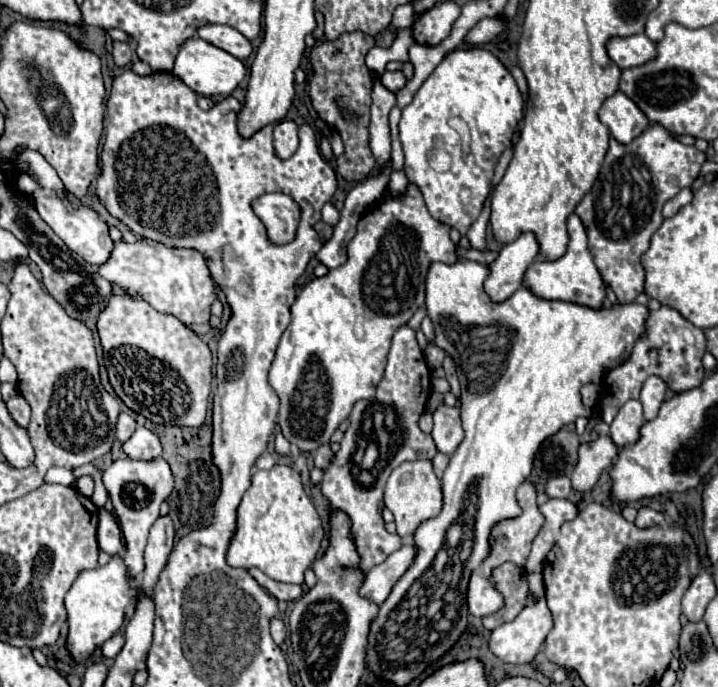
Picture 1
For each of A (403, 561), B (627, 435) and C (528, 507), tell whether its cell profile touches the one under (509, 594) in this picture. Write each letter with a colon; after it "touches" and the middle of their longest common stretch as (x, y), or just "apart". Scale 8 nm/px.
A: apart
B: apart
C: touches (506, 562)

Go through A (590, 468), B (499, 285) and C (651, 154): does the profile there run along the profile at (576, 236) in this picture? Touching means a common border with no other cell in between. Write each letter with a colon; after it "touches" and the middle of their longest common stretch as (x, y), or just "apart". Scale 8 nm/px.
A: apart
B: touches (527, 268)
C: touches (587, 246)

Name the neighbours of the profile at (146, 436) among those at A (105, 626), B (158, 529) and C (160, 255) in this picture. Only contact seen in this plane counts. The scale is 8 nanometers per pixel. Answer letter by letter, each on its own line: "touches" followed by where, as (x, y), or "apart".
A: apart
B: apart
C: apart

